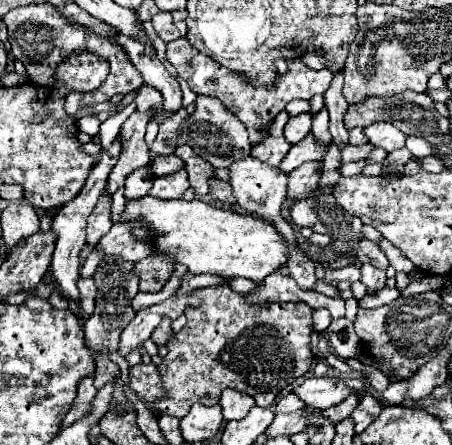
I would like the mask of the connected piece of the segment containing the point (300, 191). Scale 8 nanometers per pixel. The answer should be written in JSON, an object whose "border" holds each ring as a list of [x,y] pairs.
{"border":[[[308,163],[308,165],[300,165],[298,169],[294,169],[292,173],[288,173],[288,199],[296,201],[296,199],[306,199],[312,195],[312,191],[318,185],[318,167],[320,163]]]}

